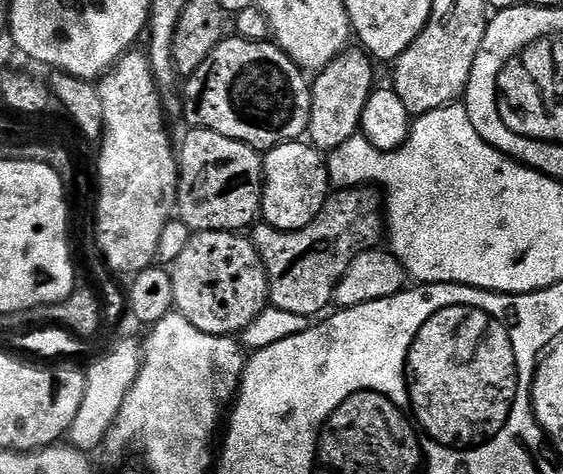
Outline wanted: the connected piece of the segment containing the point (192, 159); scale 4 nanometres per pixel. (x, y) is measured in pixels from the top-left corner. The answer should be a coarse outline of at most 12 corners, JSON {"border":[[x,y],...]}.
{"border":[[211,129],[179,143],[190,232],[241,233],[261,213],[257,148]]}

